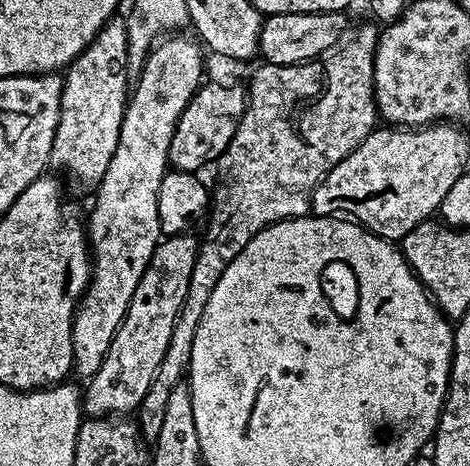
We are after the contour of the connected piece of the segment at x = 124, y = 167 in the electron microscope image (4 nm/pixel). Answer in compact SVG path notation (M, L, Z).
M148 57L139 75L139 88L130 92L129 98L123 108L123 120L121 121L121 133L119 134L119 144L117 149L113 153L113 161L109 161L109 169L105 169L105 177L103 182L99 184L95 195L95 208L91 211L91 231L89 227L89 250L93 256L93 270L91 273L91 282L87 284L87 290L75 312L75 319L71 323L71 340L73 341L73 357L75 362L73 364L74 374L80 375L83 381L92 379L97 373L97 369L101 369L101 365L105 361L105 357L109 353L109 345L113 341L113 337L117 333L117 329L123 323L125 313L129 309L131 304L131 298L133 293L137 289L137 285L141 281L141 277L145 273L145 269L149 265L149 261L153 257L155 252L155 246L161 241L161 221L159 220L159 214L157 213L157 193L161 189L161 181L164 175L169 170L169 164L167 162L167 154L171 148L171 142L173 141L173 133L175 132L175 126L177 121L181 117L183 110L189 105L191 96L199 90L201 84L204 82L205 76L203 76L203 63L199 59L155 59L155 57Z

